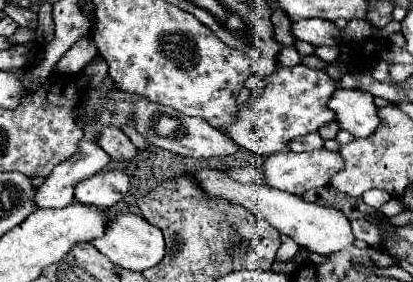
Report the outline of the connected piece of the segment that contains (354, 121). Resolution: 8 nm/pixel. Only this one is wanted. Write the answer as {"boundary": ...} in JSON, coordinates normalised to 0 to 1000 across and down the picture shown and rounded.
{"boundary":[[[821,309],[797,351],[797,387],[816,401],[821,450],[860,486],[893,486],[923,443],[923,422],[913,422],[918,379],[889,323]]]}

